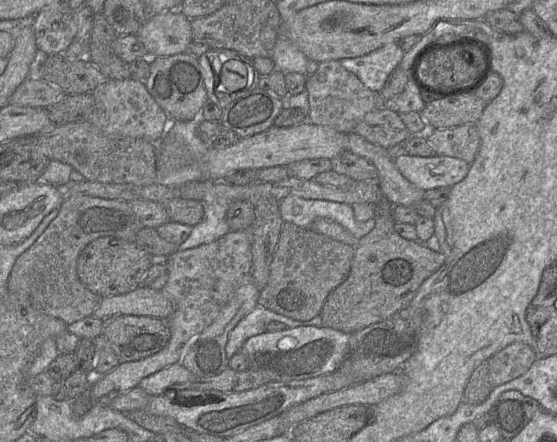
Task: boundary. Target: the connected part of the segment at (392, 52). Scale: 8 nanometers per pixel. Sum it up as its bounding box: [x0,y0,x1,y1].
[339,42,404,92]

